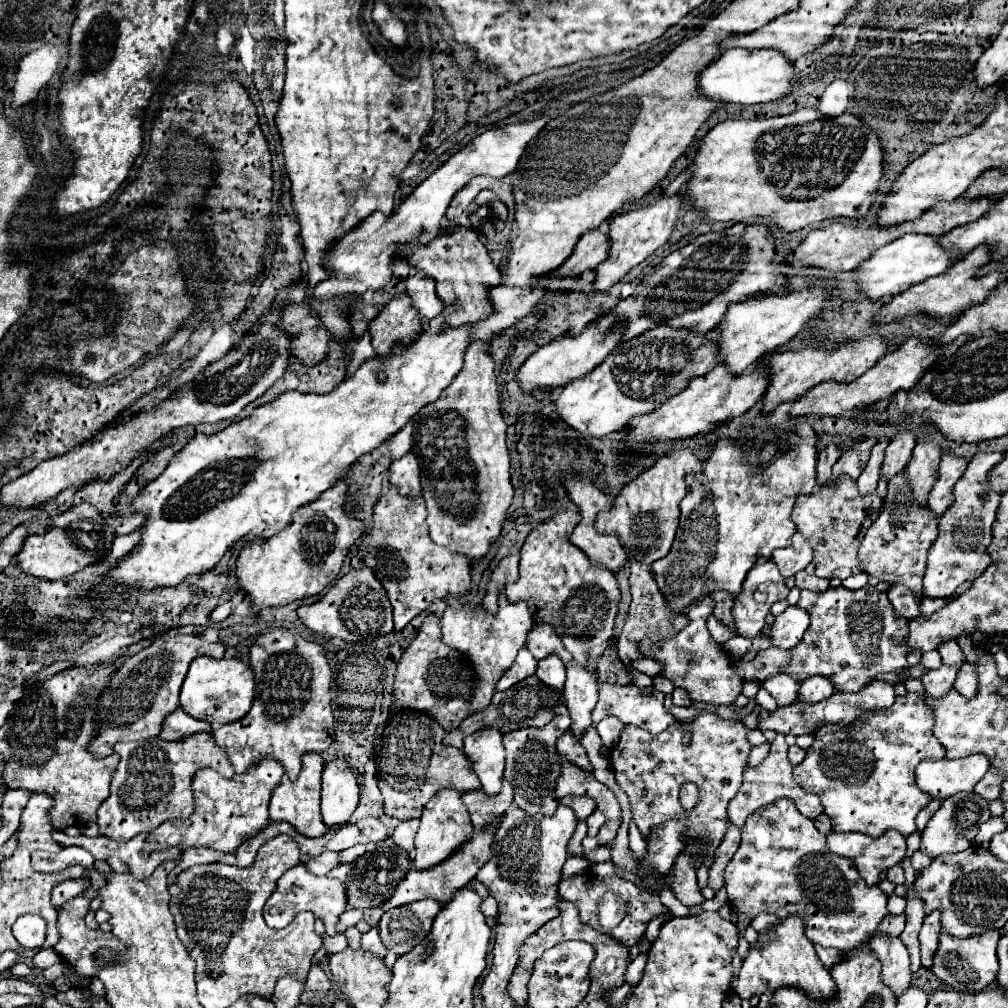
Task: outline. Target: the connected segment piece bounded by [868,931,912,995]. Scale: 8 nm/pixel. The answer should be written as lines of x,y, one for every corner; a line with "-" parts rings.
876,931
868,943
882,961
884,983
892,987
894,995
898,995
900,989
904,989
904,985
910,985
910,979
912,979
906,945
902,943
900,937
882,935
880,931

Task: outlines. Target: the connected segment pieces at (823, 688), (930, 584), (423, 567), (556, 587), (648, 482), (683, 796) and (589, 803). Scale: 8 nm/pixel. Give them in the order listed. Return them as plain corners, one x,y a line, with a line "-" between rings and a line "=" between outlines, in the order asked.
814,675
814,677
804,679
798,697
800,697
800,701
804,701
804,703
816,703
816,701
828,699
832,693
834,693
832,681
828,681
828,677
=
1004,451
976,453
970,459
964,475
956,481
954,503
938,519
938,539
928,551
928,567
924,575
924,593
928,597
952,597
958,585
968,579
980,577
990,565
986,547
992,539
992,523
996,519
1000,493
990,487
988,473
1004,459
1004,455
=
394,485
380,497
374,507
374,525
364,535
352,555
352,567
374,569
378,581
388,593
394,607
394,629
404,629
418,613
422,613
434,599
442,599
448,593
458,597
470,589
470,561
442,545
436,545
428,537
426,507
420,497
404,497
=
570,509
538,525
520,549
520,577
514,583
506,583
506,595
512,603
528,601
536,621
552,623
576,661
584,661
584,653
592,653
598,661
612,637
620,591
612,571
594,565
582,549
568,541
574,527
576,511
=
670,449
666,455
658,457
652,467
644,469
640,475
636,475
630,483
626,483
612,509
602,511
596,515
596,529
602,533
612,533
620,539
622,547
628,555
632,555
636,561
650,565
664,555
668,555
678,521
680,521
680,501
686,495
686,481
684,477
688,473
700,471
704,467
704,461
700,461
692,449
=
686,783
680,789
680,802
686,811
690,811
696,805
699,798
698,789
693,783
=
568,795
562,799
564,805
568,805
570,809
574,809
578,819
586,819
594,809
596,809
596,801
592,797
578,797
578,795

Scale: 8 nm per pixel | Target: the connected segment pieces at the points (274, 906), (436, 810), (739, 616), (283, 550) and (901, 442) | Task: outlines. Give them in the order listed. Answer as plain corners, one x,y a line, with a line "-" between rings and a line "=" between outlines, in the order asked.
300,863
300,865
292,867
292,869
288,869
278,879
278,885
276,885
274,893
270,895
270,899
264,905
264,921
272,929
282,929
292,921
292,917
296,913
310,911
318,919
322,919
328,933
334,933
334,927
336,927
340,915
346,911
346,907
348,907
348,899
346,899
346,889
344,889
342,881
332,879
332,877
318,877
318,875
310,873
306,869
306,865
=
444,787
424,807
420,817
420,829
416,833
416,869
430,869
432,865
438,865
440,861
444,861
444,857
448,857
448,853
452,853
452,849
458,849
462,845
464,837
470,837
474,827
468,817
468,809
464,807
460,797
462,795
456,789
=
760,557
756,561
756,565
748,571
744,583
742,583
742,593
736,597
736,603
732,607
732,615
734,615
734,627
742,637
756,637
764,625
766,625
766,615
770,613
770,607
776,601
782,601
788,597
788,587
786,587
786,579
780,575
778,567
774,561
=
338,481
320,497
320,501
304,505
284,533
270,539
254,539
242,547
236,563
236,577
240,589
250,595
256,611
318,595
336,579
348,549
366,529
364,521
346,513
346,493
348,483
=
900,429
896,433
896,437
890,441
890,445
886,449
886,457
884,457
884,465
882,465
882,473
886,475
886,479
892,477
892,473
906,469
914,445
916,445
916,437
914,437
912,429

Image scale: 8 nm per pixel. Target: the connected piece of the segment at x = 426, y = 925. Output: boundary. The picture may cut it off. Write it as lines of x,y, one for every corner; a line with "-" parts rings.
422,899
388,909
378,923
378,931
386,949
394,951
396,955
408,953
430,933
438,911
440,903
434,899

